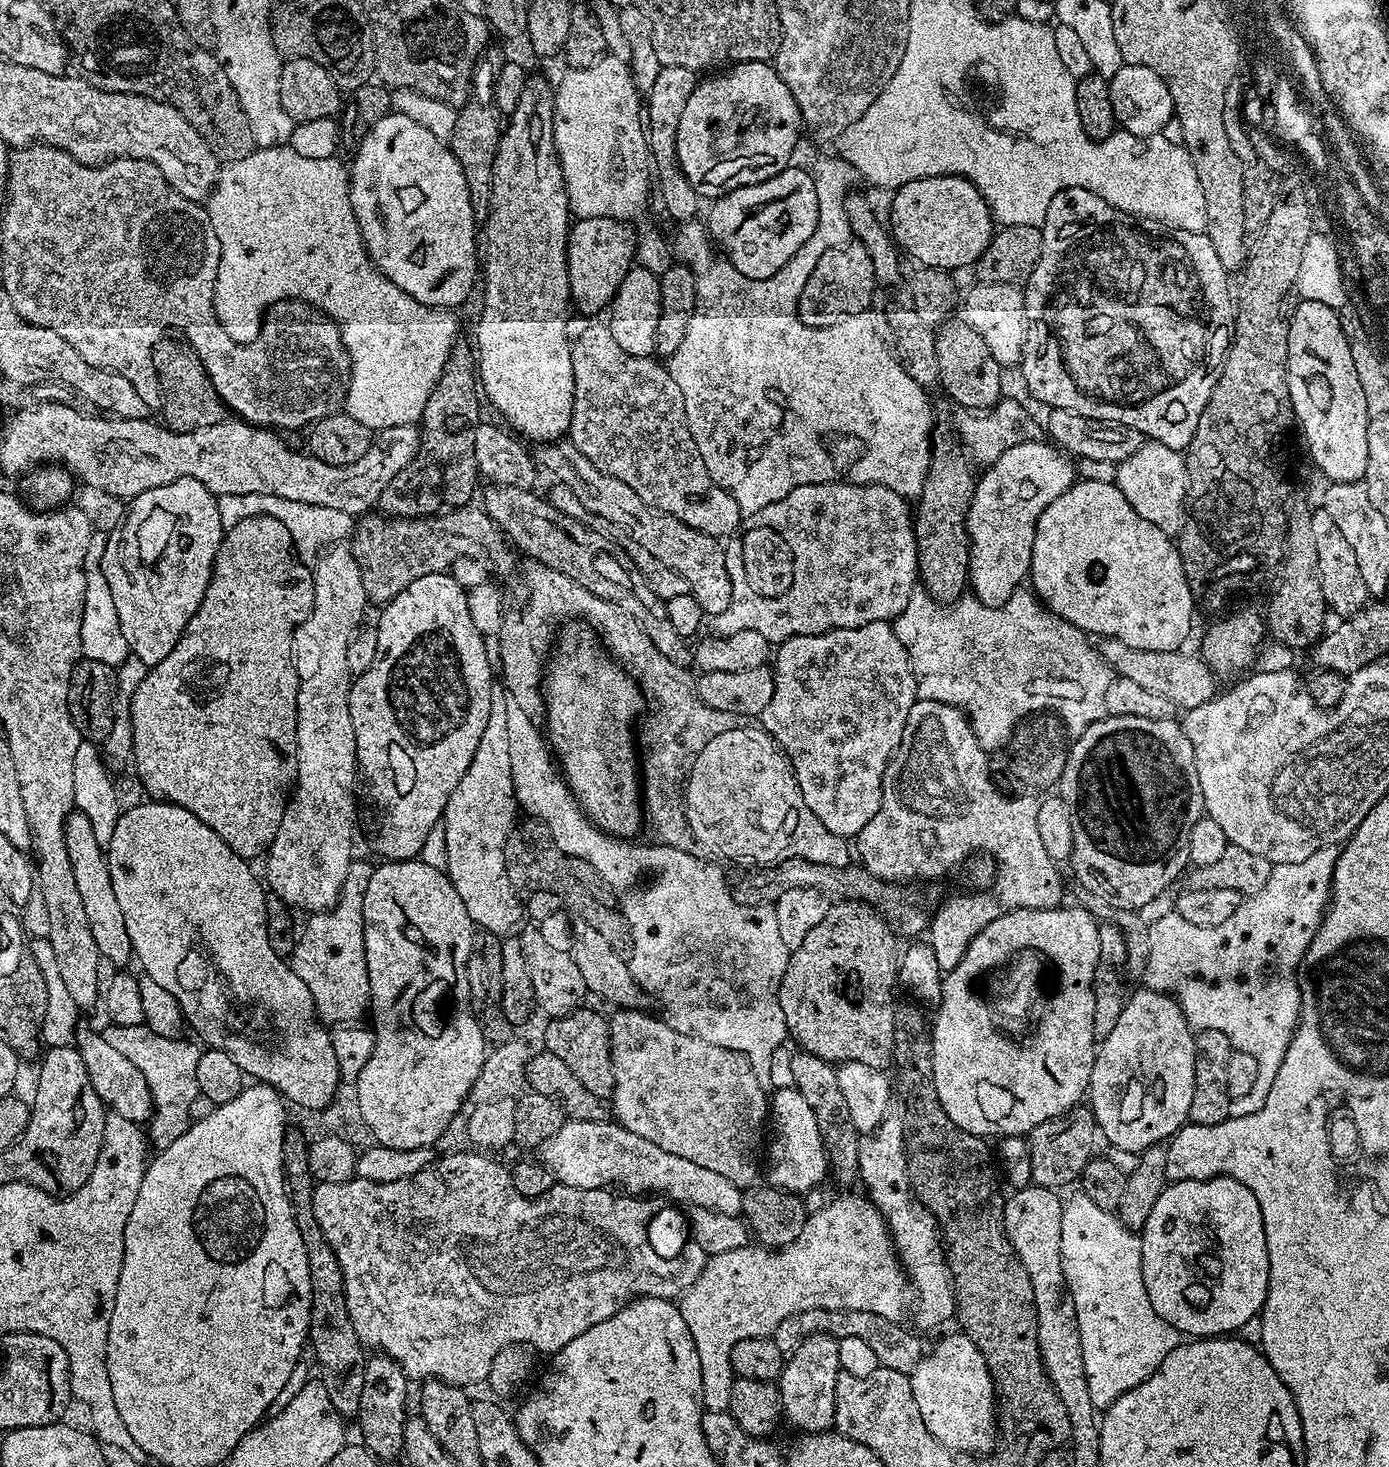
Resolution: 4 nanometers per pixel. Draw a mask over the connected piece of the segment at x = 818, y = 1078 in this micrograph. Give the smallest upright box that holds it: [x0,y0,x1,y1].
[790,1050,860,1184]

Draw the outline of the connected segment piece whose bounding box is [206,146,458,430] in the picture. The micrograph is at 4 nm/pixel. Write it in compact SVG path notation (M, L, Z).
M287 146L257 148L246 158L225 163L219 169L216 184L212 187L212 195L206 201L212 233L218 238L220 247L218 274L216 283L212 286L212 309L216 312L222 330L226 330L226 334L230 334L230 338L234 338L234 342L248 344L262 335L262 321L269 309L279 300L305 300L308 304L313 304L318 311L326 313L340 327L342 342L350 354L352 377L348 383L348 397L344 399L344 408L348 415L358 418L358 422L362 422L362 426L373 430L416 424L426 410L426 402L430 398L438 378L442 378L444 367L450 358L450 350L458 343L457 313L447 308L431 308L418 303L414 298L410 298L410 294L406 294L406 290L398 290L398 286L394 286L394 282L390 282L390 278L386 278L377 270L374 262L368 257L364 239L358 230L358 218L354 218L354 206L350 202L350 186L348 185L349 175L349 169L339 159L302 158L302 154L294 154L294 150Z

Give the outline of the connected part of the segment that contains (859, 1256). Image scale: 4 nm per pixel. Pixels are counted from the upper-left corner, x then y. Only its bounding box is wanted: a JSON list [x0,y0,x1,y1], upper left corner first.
[678,1194,906,1412]

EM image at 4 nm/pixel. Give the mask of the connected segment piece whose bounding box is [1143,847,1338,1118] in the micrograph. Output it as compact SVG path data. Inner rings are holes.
M1335 847L1323 848L1314 850L1314 854L1303 862L1275 865L1270 882L1247 897L1234 914L1222 922L1222 926L1194 926L1194 922L1186 922L1186 918L1169 914L1158 917L1148 928L1148 957L1144 960L1143 983L1155 992L1167 992L1169 996L1174 996L1193 1033L1222 1030L1222 1034L1230 1038L1235 1051L1251 1054L1258 1061L1258 1079L1254 1082L1254 1090L1230 1102L1230 1116L1234 1118L1262 1110L1262 1102L1266 1102L1270 1086L1274 1086L1278 1066L1282 1066L1282 1058L1286 1058L1292 1033L1300 1021L1298 969L1324 920L1328 901L1332 899L1332 875L1337 855Z

